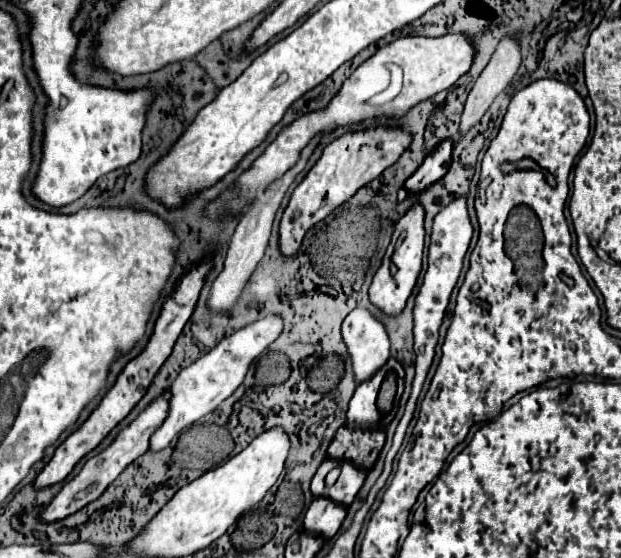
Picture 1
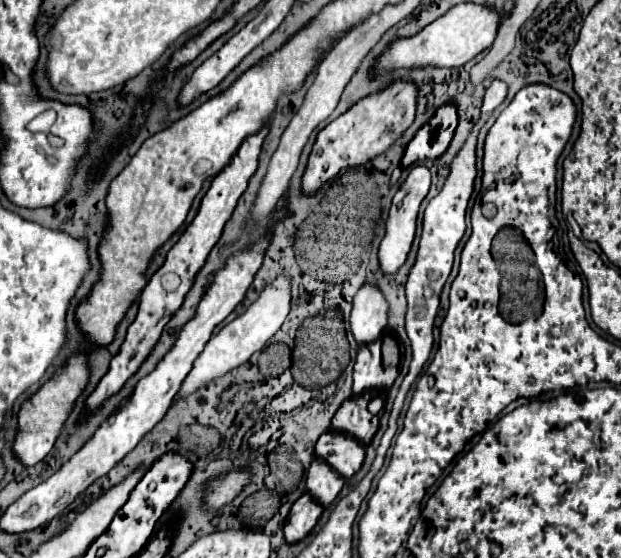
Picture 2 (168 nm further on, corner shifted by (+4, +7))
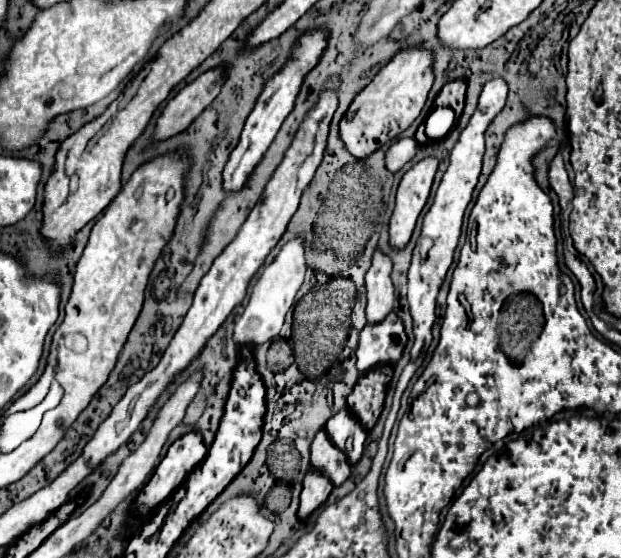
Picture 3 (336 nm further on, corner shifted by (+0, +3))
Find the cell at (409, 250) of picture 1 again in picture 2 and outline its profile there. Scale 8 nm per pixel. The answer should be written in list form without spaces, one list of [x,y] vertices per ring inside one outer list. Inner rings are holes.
[[[420,165],[420,167],[414,167],[410,171],[408,179],[402,183],[398,193],[394,195],[392,207],[390,207],[390,215],[388,215],[388,221],[386,221],[386,235],[384,235],[384,239],[380,243],[380,251],[378,251],[382,273],[394,275],[406,263],[408,251],[410,251],[414,235],[416,235],[418,209],[420,209],[420,203],[424,201],[424,197],[428,195],[428,189],[430,189],[430,171],[424,165]]]

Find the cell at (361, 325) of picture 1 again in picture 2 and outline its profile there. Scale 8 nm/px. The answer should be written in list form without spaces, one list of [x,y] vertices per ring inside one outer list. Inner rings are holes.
[[[364,285],[356,293],[350,311],[350,329],[358,347],[366,347],[384,335],[386,315],[388,303],[384,295],[376,287]]]

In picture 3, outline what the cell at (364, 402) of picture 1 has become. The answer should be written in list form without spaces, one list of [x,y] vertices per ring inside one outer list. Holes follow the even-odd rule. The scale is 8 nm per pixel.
[[[394,311],[382,323],[376,325],[368,323],[360,331],[360,343],[356,349],[358,371],[364,373],[378,365],[396,363],[402,355],[404,345],[406,345],[404,325]]]

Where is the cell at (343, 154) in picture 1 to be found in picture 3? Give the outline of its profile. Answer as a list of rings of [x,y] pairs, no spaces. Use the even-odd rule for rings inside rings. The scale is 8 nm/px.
[[[424,45],[400,49],[378,73],[376,77],[354,97],[348,111],[340,121],[340,137],[346,149],[362,159],[374,153],[384,143],[398,137],[412,121],[420,115],[428,91],[434,83],[432,73],[432,51]]]

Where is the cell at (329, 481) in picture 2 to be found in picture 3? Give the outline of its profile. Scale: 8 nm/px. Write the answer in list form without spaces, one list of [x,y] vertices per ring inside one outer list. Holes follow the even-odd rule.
[[[324,429],[316,433],[310,451],[312,451],[310,465],[314,465],[314,469],[322,469],[322,473],[326,473],[330,481],[334,481],[334,485],[340,485],[350,477],[350,463],[346,455],[330,441]]]

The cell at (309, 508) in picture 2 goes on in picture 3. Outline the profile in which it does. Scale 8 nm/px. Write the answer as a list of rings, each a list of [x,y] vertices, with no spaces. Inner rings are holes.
[[[308,467],[308,473],[304,477],[304,489],[300,493],[298,517],[306,519],[316,507],[320,507],[326,501],[326,497],[330,495],[332,487],[334,487],[332,481],[324,473]]]

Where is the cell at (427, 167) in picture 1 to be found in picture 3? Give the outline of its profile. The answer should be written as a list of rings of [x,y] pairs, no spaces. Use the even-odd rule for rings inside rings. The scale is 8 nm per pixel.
[[[462,79],[450,81],[438,93],[436,107],[452,107],[456,117],[460,117],[462,109],[464,109],[464,93],[466,93],[466,81],[462,81]]]

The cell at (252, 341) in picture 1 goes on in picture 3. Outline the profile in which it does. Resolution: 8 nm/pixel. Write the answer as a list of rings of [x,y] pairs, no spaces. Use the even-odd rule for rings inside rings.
[[[298,235],[294,239],[290,239],[286,245],[282,245],[280,253],[272,259],[272,263],[268,263],[262,269],[260,279],[256,281],[250,301],[244,309],[244,313],[238,319],[238,325],[234,327],[234,343],[236,347],[240,345],[250,345],[250,347],[258,347],[274,337],[278,337],[282,325],[284,325],[284,317],[286,313],[294,307],[296,303],[296,293],[304,281],[304,273],[306,273],[306,257],[304,257],[304,239]]]

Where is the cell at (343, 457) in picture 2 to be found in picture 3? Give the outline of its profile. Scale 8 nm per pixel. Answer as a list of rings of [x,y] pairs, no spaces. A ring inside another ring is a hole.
[[[344,407],[334,417],[328,419],[326,431],[328,431],[330,439],[334,441],[334,445],[338,445],[338,449],[342,449],[346,453],[346,457],[352,465],[362,457],[364,441],[366,441],[366,429],[348,411],[348,407]]]

